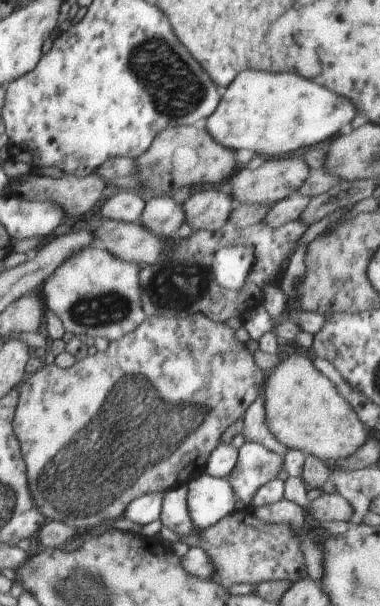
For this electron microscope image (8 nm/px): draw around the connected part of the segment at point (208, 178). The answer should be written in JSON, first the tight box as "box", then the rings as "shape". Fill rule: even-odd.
{"box":[135,124,238,195],"shape":[[[200,124],[163,130],[157,134],[145,154],[135,159],[138,165],[138,174],[135,177],[142,182],[137,191],[144,194],[149,188],[172,195],[184,186],[196,187],[199,184],[216,186],[221,180],[227,180],[235,174],[235,167],[238,166],[235,154],[232,149],[217,143]]]}

